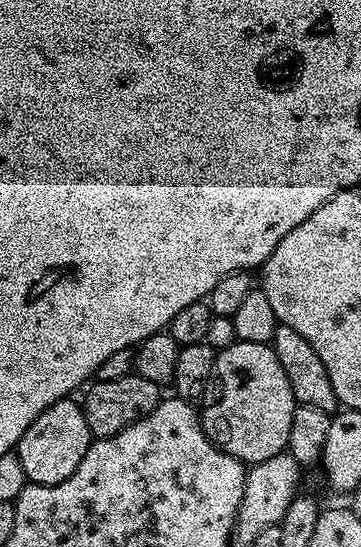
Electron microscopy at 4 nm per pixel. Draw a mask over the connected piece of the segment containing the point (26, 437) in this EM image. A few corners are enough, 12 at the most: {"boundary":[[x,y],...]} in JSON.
{"boundary":[[68,398],[46,408],[19,440],[30,483],[60,484],[93,437]]}

